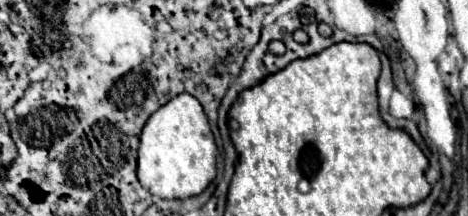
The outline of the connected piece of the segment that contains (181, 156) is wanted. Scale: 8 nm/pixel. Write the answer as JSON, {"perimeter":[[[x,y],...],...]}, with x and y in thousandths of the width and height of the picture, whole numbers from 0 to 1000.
{"perimeter":[[[387,431],[335,505],[306,588],[293,810],[301,856],[344,921],[404,921],[438,884],[459,829],[464,671],[429,477]]]}

